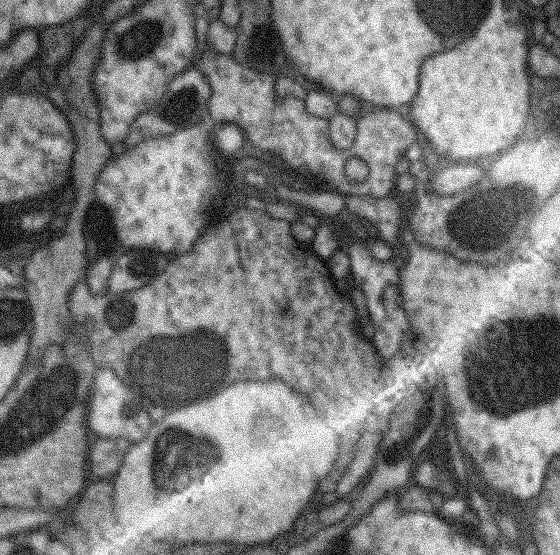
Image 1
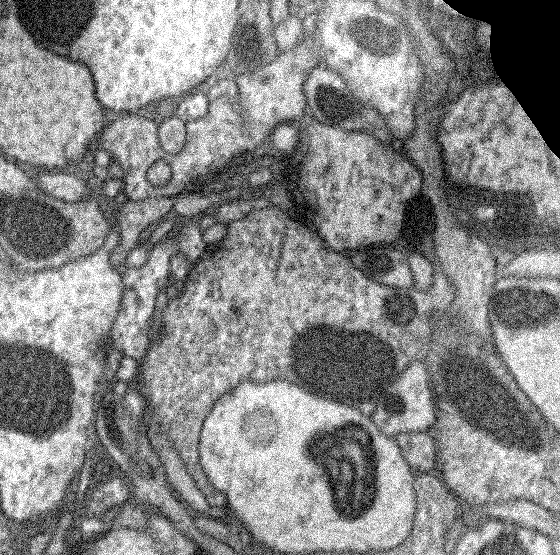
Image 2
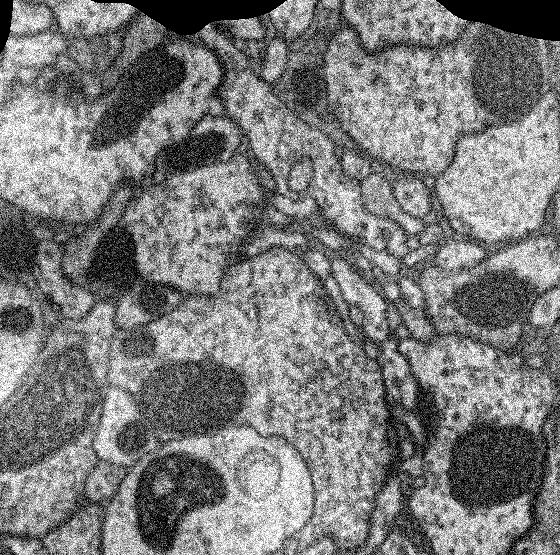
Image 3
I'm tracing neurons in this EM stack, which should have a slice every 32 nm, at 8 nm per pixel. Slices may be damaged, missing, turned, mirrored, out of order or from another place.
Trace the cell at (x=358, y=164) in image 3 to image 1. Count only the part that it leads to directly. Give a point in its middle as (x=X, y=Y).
(x=320, y=104)

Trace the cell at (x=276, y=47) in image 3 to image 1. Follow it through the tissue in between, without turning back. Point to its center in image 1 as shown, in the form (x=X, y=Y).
(x=220, y=42)

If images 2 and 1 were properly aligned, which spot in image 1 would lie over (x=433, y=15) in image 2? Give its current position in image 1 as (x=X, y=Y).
(x=76, y=22)

